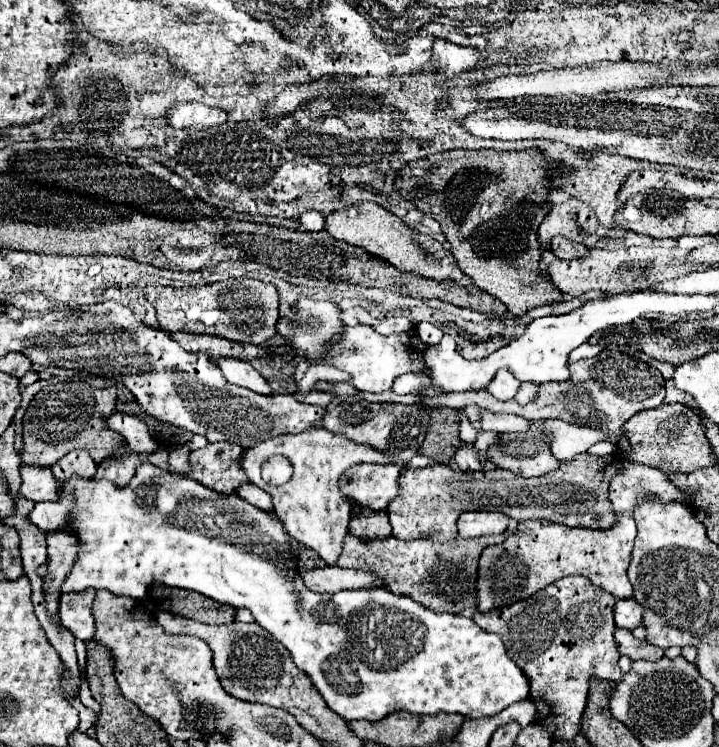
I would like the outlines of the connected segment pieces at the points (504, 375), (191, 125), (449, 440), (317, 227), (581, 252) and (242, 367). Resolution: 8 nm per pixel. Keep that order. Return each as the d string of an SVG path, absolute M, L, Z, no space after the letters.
M500 369L494 375L494 379L490 381L490 385L486 387L486 391L490 391L500 401L508 401L508 399L512 399L516 395L518 387L520 387L520 381L514 379L512 373L508 373L506 369Z
M178 103L170 111L168 121L174 129L208 129L226 123L226 111L202 103Z
M436 407L430 413L430 425L428 425L426 441L420 447L420 453L436 459L438 463L448 465L448 461L452 461L458 447L460 447L460 439L458 439L456 409Z
M318 211L302 213L302 215L298 217L298 221L300 221L302 229L306 229L306 231L322 231L322 229L326 227L326 219L324 219L324 215L318 213Z
M552 237L550 241L550 247L552 247L552 253L558 257L558 259L576 259L576 257L586 257L586 251L588 247L586 245L580 245L580 243L574 243L566 237Z
M224 357L224 359L218 359L216 365L218 365L218 369L222 371L222 375L226 377L228 383L246 387L246 389L260 393L260 395L272 395L270 383L250 363L238 361L238 359L232 359L232 357Z

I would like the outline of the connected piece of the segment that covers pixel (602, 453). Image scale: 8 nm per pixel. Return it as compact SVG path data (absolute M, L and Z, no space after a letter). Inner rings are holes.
M602 441L602 443L596 443L588 449L588 453L596 455L596 457L606 457L606 455L612 455L616 451L616 445L614 443L608 443L608 441Z

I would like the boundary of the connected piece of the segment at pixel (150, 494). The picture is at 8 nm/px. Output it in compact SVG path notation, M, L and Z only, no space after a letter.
M144 463L138 467L136 475L132 477L132 481L124 487L116 487L112 481L94 481L94 479L82 479L78 475L72 475L66 483L62 483L58 487L58 499L56 501L42 501L36 503L34 509L28 513L28 521L34 523L42 533L54 533L54 531L72 531L74 535L78 535L78 559L72 565L70 573L64 579L62 591L84 591L88 587L92 589L108 589L114 595L126 595L126 597L134 597L134 599L144 599L144 591L148 585L152 583L160 583L166 587L178 587L178 589L190 589L196 593L202 593L206 597L212 597L218 603L226 603L232 607L246 607L252 615L254 621L258 625L262 625L264 629L268 629L292 655L294 663L298 665L300 671L304 671L312 685L318 689L318 693L324 697L326 705L338 713L346 722L364 719L367 721L380 721L388 714L400 709L406 709L414 715L422 715L422 713L460 713L468 719L478 719L478 717L492 717L496 713L500 713L502 709L506 709L508 705L528 699L530 697L530 683L528 677L522 673L522 669L508 657L506 647L502 643L502 639L496 633L488 633L482 631L470 617L462 617L462 615L450 615L450 613L434 613L430 609L424 609L422 605L414 603L410 597L400 597L390 593L388 589L356 589L356 591L338 591L334 595L330 593L312 593L304 587L302 579L298 577L298 569L296 565L296 557L292 553L292 549L288 549L288 535L282 527L282 523L276 519L274 513L264 513L256 507L252 507L250 503L246 503L242 497L238 495L220 495L210 491L204 485L198 485L198 481L194 479L184 479L178 477L170 471L162 471L150 463Z

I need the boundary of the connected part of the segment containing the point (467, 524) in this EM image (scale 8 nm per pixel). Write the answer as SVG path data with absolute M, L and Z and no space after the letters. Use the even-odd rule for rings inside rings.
M470 511L458 517L458 535L482 537L482 535L500 535L508 529L508 517L496 511Z

